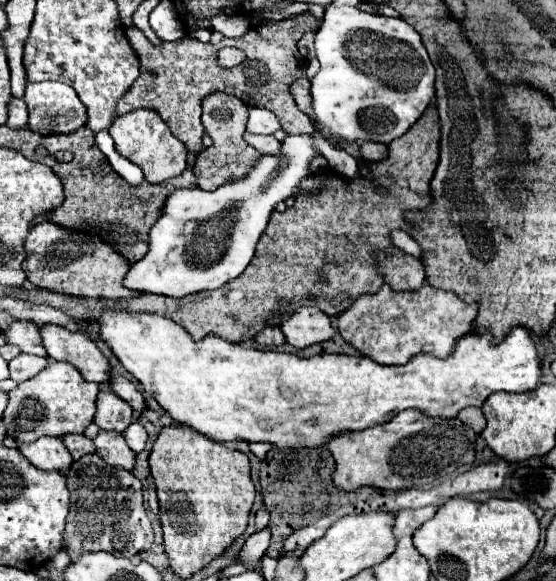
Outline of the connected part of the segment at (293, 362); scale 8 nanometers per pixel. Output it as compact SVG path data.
M104 312L98 320L98 328L102 340L112 348L122 366L144 386L144 392L180 424L216 442L270 442L282 450L320 448L332 436L384 424L408 408L416 408L432 418L456 418L466 406L480 408L494 392L528 392L534 390L540 380L536 344L526 328L514 328L500 344L494 344L490 334L466 334L448 358L440 360L430 354L416 354L404 366L380 366L366 356L322 354L298 358L294 354L254 350L248 344L232 344L218 336L196 342L176 322L156 314Z

